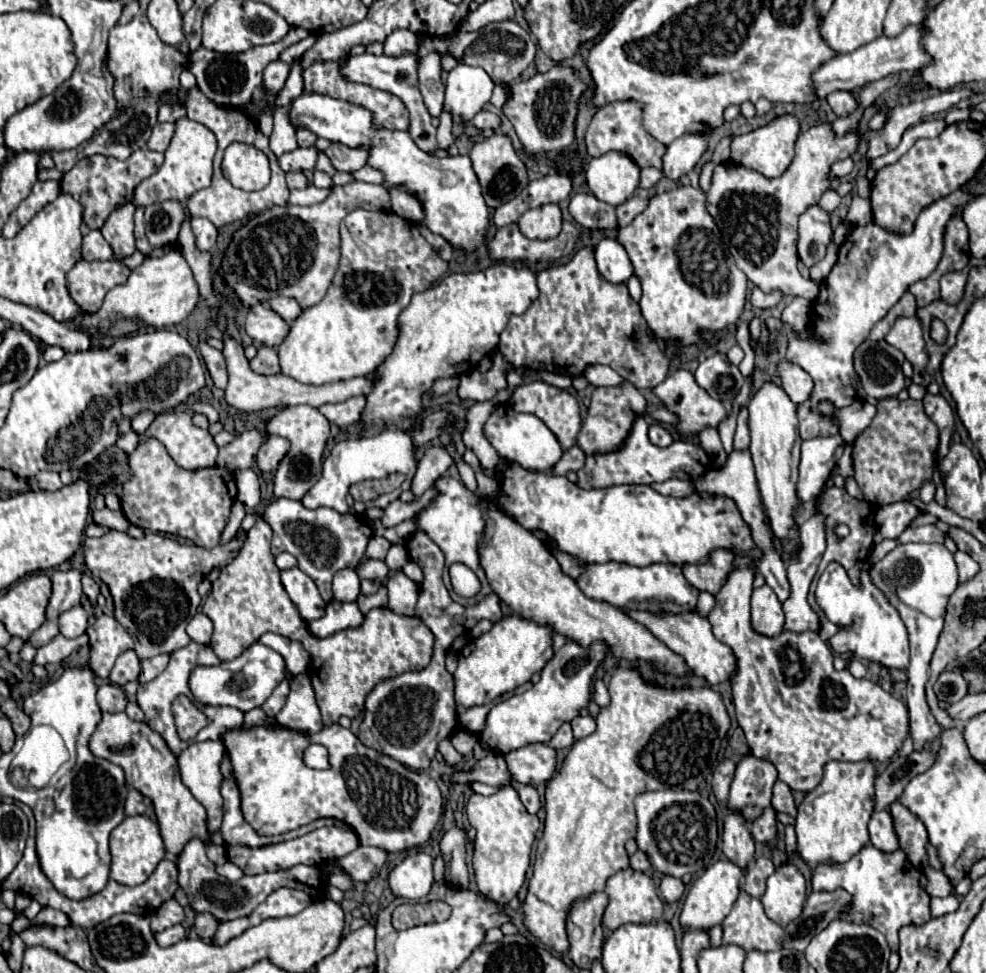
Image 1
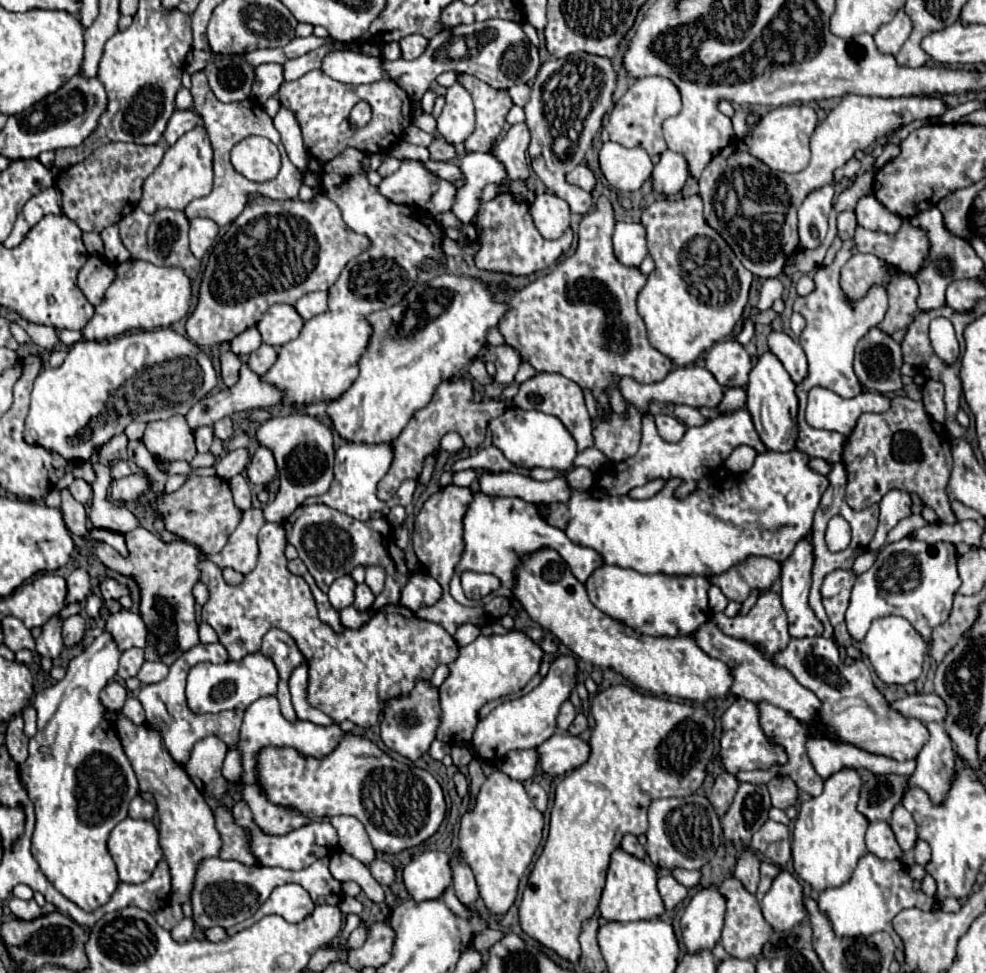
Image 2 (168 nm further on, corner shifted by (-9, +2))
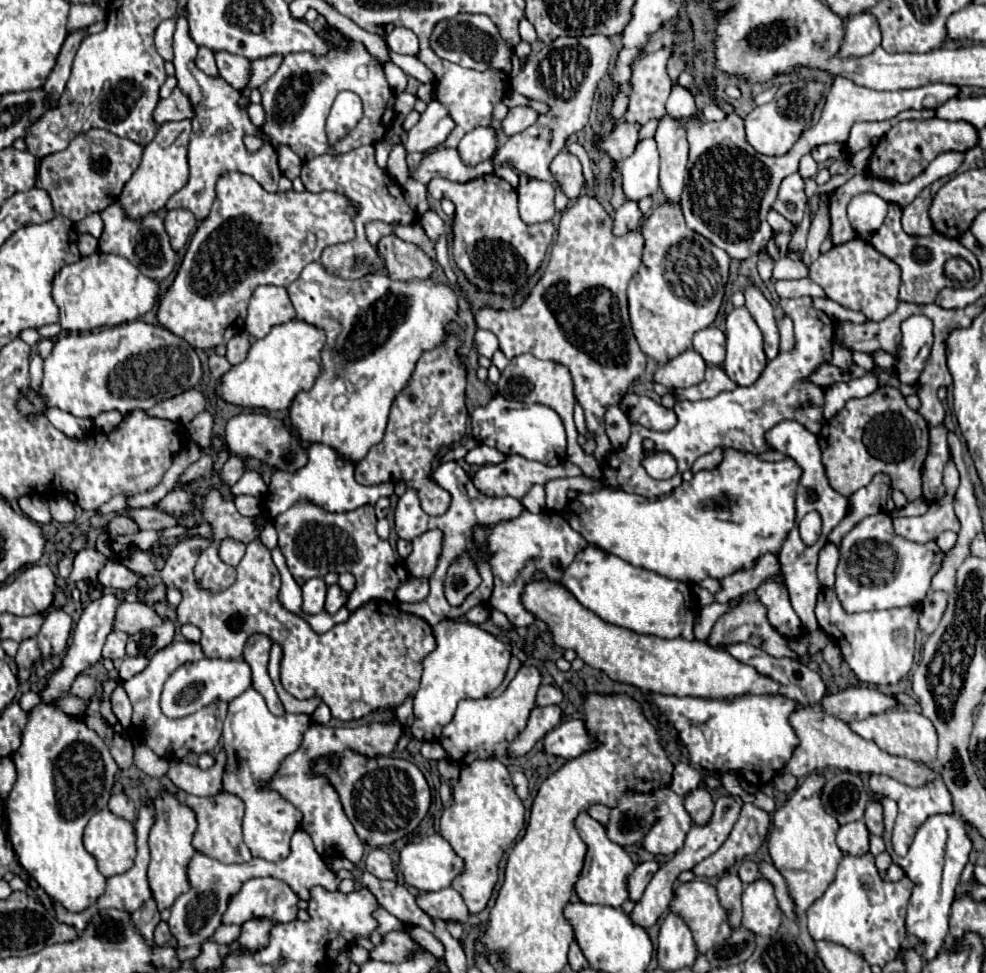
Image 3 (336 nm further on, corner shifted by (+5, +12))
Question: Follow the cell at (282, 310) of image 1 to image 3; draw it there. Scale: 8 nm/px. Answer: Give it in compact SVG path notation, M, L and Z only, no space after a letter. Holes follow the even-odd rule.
M312 262L308 268L304 268L300 278L288 286L288 296L296 308L296 318L328 332L328 346L322 352L324 372L320 380L316 380L312 390L300 392L290 406L294 432L302 440L328 444L344 458L358 462L384 438L390 406L406 388L420 356L444 342L446 326L456 320L460 312L458 294L446 282L438 282L434 278L412 278L400 282L386 274L376 274L366 276L364 280L340 280L336 276L328 276L320 262ZM338 396L344 396L344 406L332 406L334 398Z

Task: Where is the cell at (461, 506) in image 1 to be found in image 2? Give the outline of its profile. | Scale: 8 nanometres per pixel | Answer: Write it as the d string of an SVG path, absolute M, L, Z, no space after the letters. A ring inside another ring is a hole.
M482 492L474 494L474 500L464 516L464 542L466 542L466 550L464 550L462 560L458 562L454 578L450 582L450 594L462 606L476 606L462 592L460 579L462 572L466 572L466 570L494 574L502 582L500 590L496 590L494 594L502 594L502 596L514 600L512 590L516 584L516 568L518 568L520 560L528 554L542 550L542 548L556 550L564 558L564 562L568 564L574 578L580 582L586 582L586 578L604 562L596 550L592 550L588 546L574 544L560 528L550 526L538 514L538 508L534 504L524 502L520 498L494 498L494 496L486 496Z

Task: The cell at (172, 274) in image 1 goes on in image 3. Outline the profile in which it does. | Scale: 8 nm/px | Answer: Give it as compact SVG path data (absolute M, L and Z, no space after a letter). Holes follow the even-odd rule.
M102 252L64 266L60 274L54 276L52 290L54 302L60 306L60 326L69 332L84 332L138 320L154 308L158 294L158 280L142 274L128 258Z

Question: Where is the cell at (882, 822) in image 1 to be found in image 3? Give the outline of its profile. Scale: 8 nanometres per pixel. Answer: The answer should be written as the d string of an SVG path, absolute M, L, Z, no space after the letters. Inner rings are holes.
M856 820L840 826L836 840L842 852L854 854L854 856L862 856L870 852L870 830L866 828L864 820Z

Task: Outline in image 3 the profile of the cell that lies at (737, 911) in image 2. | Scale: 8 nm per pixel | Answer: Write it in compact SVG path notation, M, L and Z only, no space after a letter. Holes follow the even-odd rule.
M692 880L692 882L680 884L678 890L674 892L670 910L676 912L676 914L680 914L684 918L684 922L692 928L692 934L696 936L698 952L708 952L710 948L714 948L716 944L722 944L732 934L728 912L720 904L716 886L712 886L706 880Z

